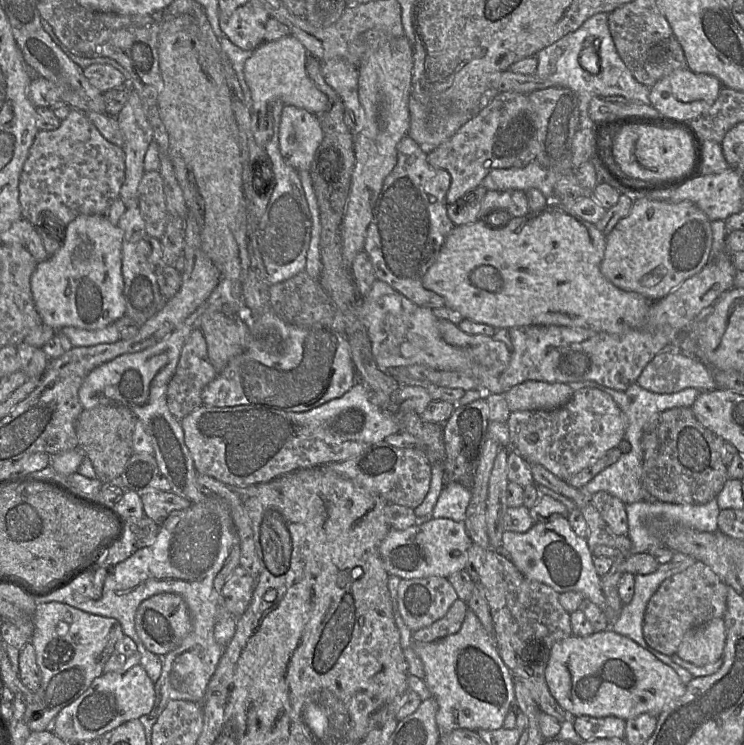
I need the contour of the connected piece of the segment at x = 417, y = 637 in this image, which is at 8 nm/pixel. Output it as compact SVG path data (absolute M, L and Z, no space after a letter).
M455 600L445 616L427 627L412 632L412 640L428 643L455 634L462 626L467 609L466 602Z

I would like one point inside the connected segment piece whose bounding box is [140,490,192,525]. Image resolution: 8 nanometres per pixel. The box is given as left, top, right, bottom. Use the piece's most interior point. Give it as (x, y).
(157, 505)

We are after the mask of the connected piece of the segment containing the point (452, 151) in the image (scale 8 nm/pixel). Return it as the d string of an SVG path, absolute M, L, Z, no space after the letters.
M500 92L477 112L457 133L438 147L428 150L427 161L436 169L449 173L447 205L453 204L479 185L494 169L524 167L539 151L533 108L528 94Z

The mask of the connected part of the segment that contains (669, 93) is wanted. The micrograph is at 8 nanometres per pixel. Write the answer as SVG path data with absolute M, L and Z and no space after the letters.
M688 68L677 69L661 78L650 88L649 99L651 106L661 115L691 121L709 110L721 87L722 84L714 76L694 73Z

